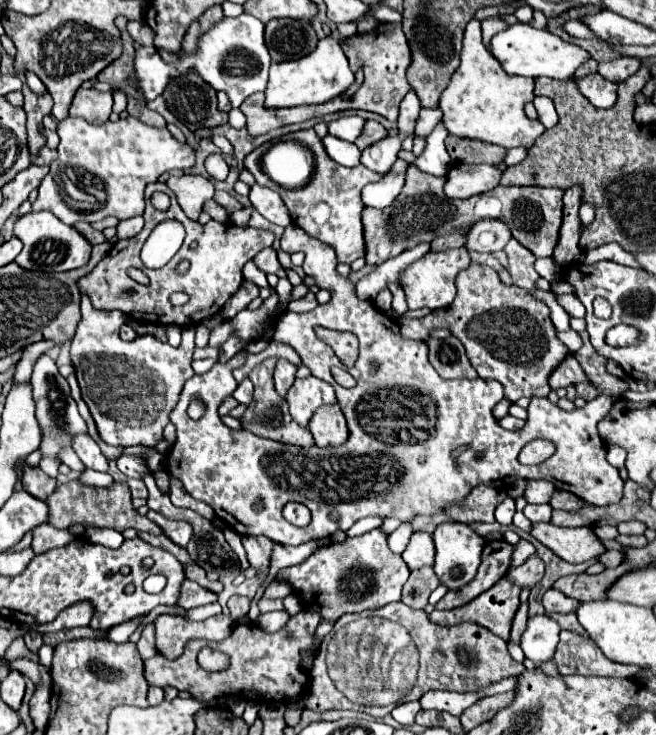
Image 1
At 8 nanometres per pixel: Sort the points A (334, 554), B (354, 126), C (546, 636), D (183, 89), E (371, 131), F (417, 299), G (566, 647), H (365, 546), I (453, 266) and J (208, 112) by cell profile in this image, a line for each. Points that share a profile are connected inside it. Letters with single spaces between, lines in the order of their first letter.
A H
B
C
D J
E
F I
G

